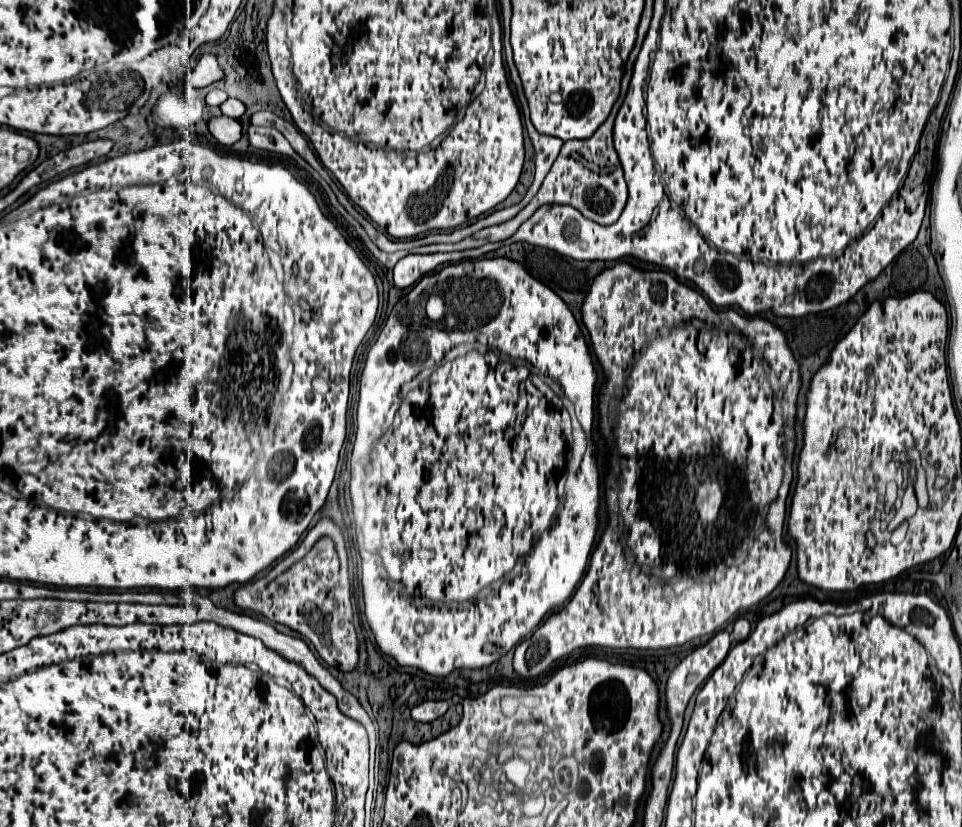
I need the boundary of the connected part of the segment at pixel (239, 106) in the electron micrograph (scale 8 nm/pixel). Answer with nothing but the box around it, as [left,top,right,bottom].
[220,98,244,118]

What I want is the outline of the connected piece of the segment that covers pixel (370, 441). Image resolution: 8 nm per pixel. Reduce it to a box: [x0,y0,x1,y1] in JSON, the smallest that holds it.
[350,258,600,678]

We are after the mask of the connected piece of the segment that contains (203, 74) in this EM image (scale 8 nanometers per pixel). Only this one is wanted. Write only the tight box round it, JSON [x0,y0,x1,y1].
[186,54,224,88]

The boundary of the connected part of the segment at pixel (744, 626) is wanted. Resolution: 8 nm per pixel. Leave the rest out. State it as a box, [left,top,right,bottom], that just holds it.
[730,616,750,642]

